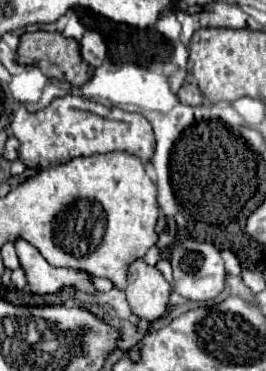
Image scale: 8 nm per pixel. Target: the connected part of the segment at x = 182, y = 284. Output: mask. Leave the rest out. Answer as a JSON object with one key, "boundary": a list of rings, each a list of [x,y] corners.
{"boundary":[[[184,239],[172,251],[170,263],[172,263],[172,269],[174,269],[174,289],[186,299],[192,299],[192,301],[216,299],[226,285],[224,261],[220,257],[220,251],[214,249],[210,243],[198,243],[198,241],[192,241],[192,239]]]}

